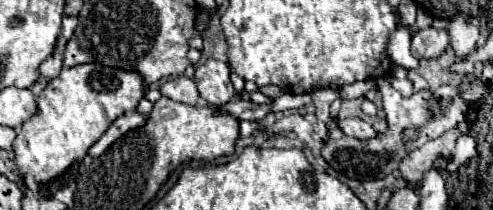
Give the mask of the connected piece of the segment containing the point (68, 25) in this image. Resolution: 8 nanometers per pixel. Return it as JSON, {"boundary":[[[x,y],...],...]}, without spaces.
{"boundary":[[[64,17],[64,19],[62,19],[62,33],[60,33],[60,41],[68,41],[68,39],[72,37],[72,33],[74,33],[76,25],[78,25],[78,19],[76,19],[76,17]]]}

